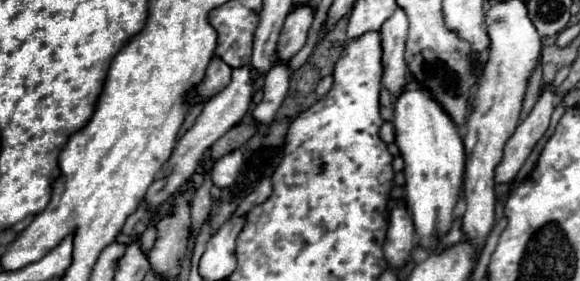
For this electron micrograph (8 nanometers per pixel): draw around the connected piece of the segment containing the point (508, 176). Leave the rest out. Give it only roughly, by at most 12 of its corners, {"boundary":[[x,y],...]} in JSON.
{"boundary":[[544,91],[504,147],[496,183],[516,177],[556,107]]}

